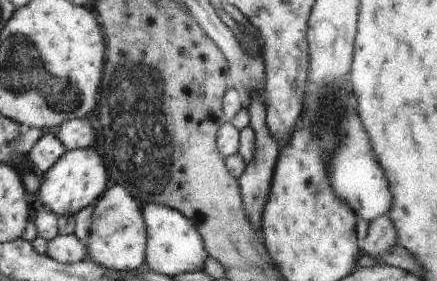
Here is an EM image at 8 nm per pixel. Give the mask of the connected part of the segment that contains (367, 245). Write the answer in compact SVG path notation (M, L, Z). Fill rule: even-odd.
M386 214L377 216L369 222L369 227L362 243L359 243L364 254L368 256L385 253L396 244L396 230L390 222L388 226L388 216Z

